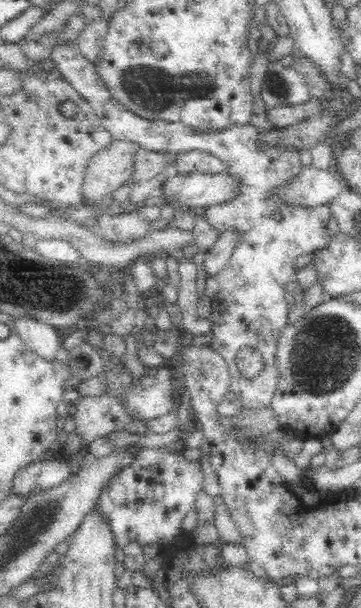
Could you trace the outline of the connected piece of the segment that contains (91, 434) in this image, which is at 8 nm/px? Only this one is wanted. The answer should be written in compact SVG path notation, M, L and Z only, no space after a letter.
M100 396L79 397L75 404L75 414L69 419L74 419L75 434L83 440L84 444L93 443L114 430L128 430L139 435L147 434L146 420L132 420L123 411L121 400Z

